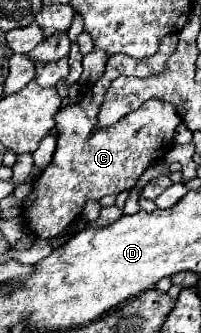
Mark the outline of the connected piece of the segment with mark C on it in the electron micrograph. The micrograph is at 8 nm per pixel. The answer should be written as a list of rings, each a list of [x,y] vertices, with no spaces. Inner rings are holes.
[[[177,34],[165,36],[157,54],[151,58],[131,58],[125,54],[113,54],[107,60],[103,76],[89,86],[81,100],[67,104],[53,118],[57,124],[57,150],[51,164],[41,172],[33,184],[33,200],[25,208],[25,218],[29,230],[39,238],[53,238],[61,234],[83,210],[87,200],[101,200],[107,194],[119,194],[131,190],[143,170],[157,160],[163,160],[169,148],[173,148],[173,134],[181,122],[175,106],[171,102],[151,98],[139,110],[127,114],[117,124],[109,128],[97,128],[97,112],[105,94],[105,88],[121,74],[129,76],[153,76],[167,68],[169,56],[177,48]]]

